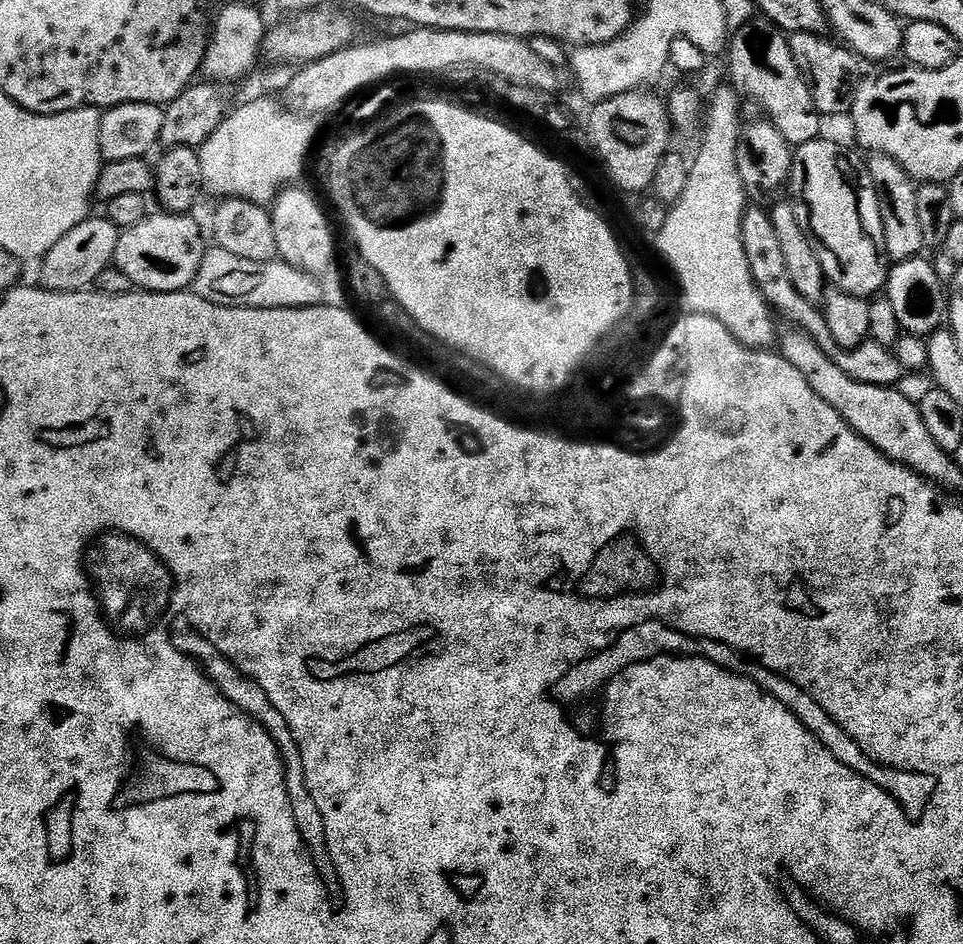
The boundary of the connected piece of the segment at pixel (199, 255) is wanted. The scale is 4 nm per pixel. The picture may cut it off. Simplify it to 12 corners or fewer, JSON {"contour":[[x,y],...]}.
{"contour":[[157,211],[121,231],[114,268],[145,292],[183,292],[204,236]]}

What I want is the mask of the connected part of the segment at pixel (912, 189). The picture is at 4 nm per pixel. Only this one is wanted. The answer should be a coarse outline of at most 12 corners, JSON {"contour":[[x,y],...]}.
{"contour":[[881,152],[866,156],[882,214],[884,255],[925,251],[917,185]]}

